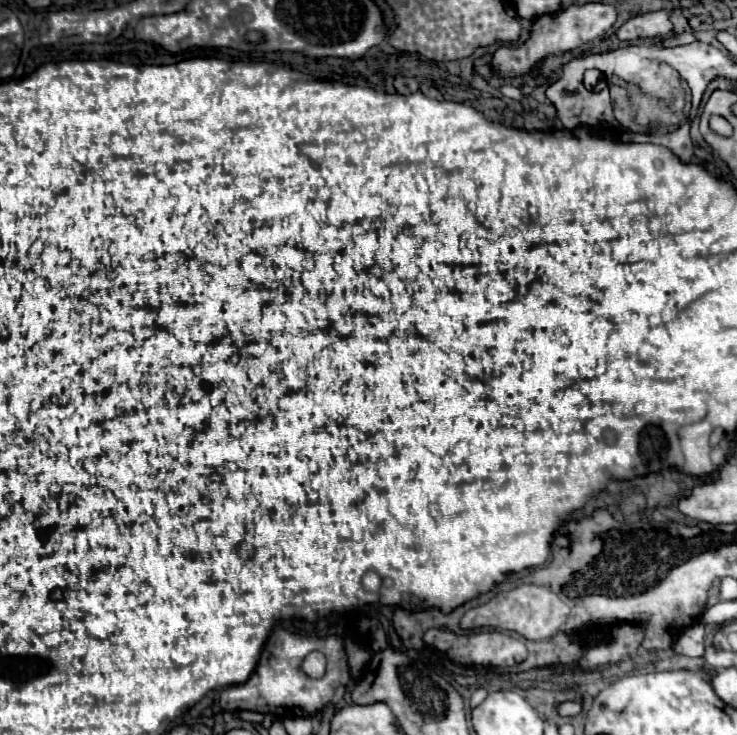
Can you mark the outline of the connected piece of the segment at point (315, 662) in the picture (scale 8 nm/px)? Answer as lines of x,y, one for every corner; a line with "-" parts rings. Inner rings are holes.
311,652
303,662
303,672
311,678
323,678
325,674
325,656
321,652

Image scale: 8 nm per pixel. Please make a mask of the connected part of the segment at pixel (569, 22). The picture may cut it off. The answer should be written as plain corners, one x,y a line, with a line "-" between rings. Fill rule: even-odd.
587,2
587,4
579,4
579,6
567,6
567,8
561,8
555,14
537,16
531,22
531,34
523,44
519,44
519,46
499,46
495,50
493,66
503,76
527,74
545,56
569,52
569,50
605,34
615,24
615,20
617,20
615,6
613,4
603,4
603,2

